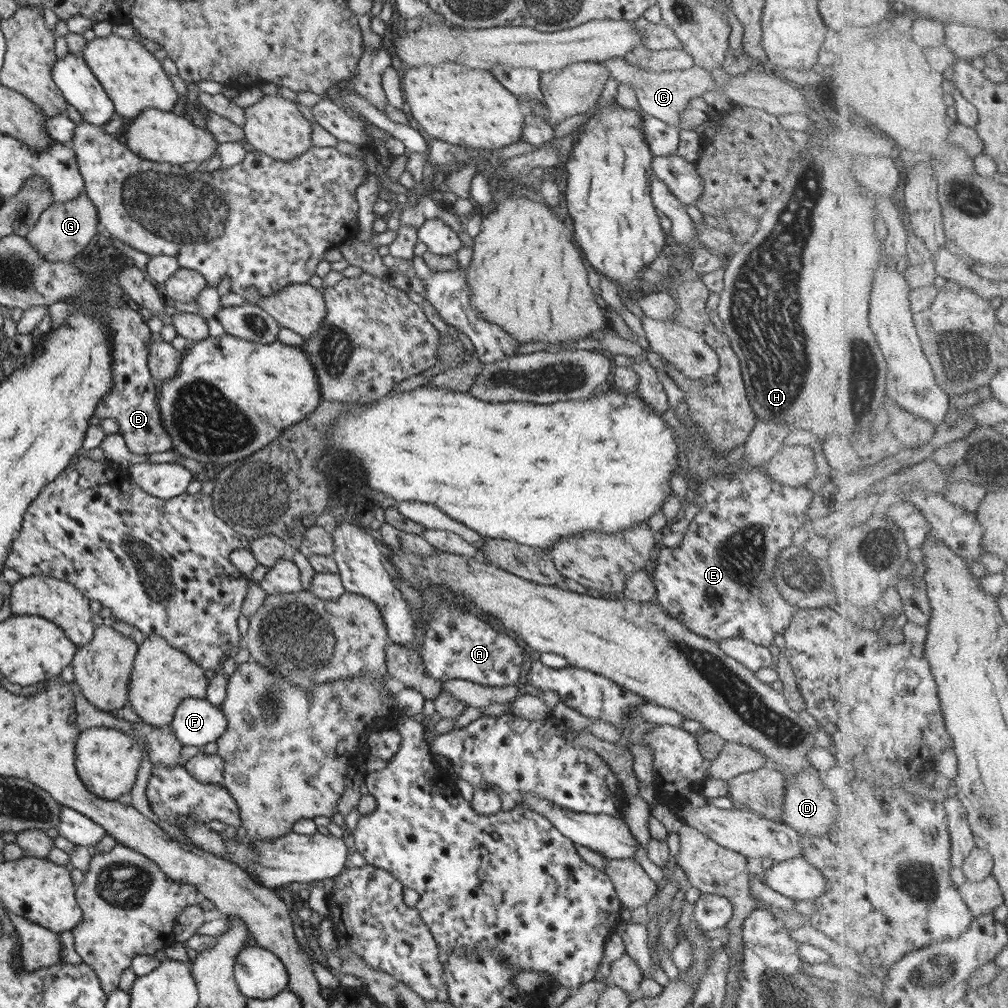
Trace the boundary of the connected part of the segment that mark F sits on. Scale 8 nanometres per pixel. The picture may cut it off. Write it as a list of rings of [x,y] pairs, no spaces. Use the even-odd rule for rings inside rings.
[[[186,698],[177,705],[167,727],[182,746],[201,749],[223,734],[226,718],[220,707],[209,704],[207,699]]]

